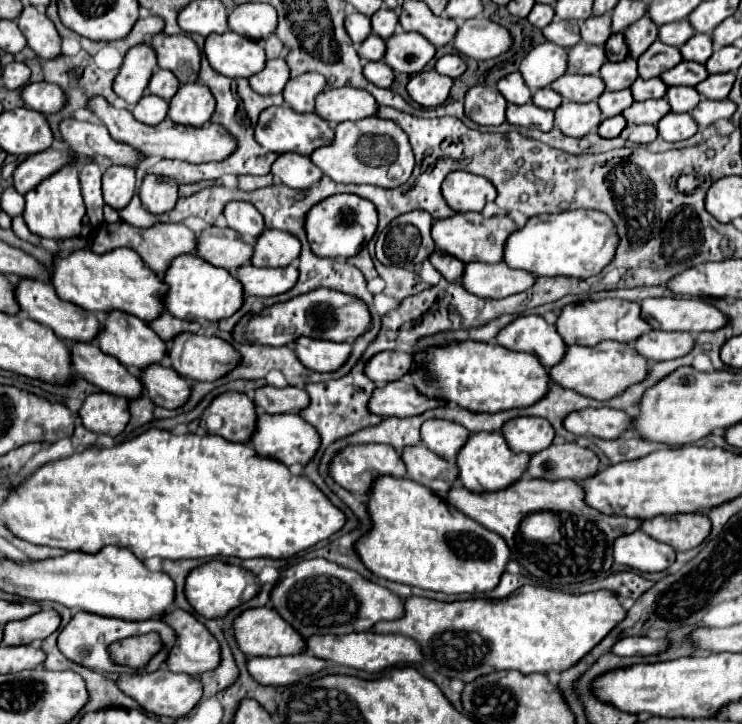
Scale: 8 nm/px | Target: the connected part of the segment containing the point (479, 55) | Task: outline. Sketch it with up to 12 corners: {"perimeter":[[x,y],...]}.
{"perimeter":[[489,18],[465,20],[453,38],[463,56],[497,58],[511,32]]}

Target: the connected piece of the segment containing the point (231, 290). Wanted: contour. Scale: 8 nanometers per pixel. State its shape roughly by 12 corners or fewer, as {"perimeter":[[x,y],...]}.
{"perimeter":[[197,254],[173,260],[165,308],[219,322],[245,300],[231,272]]}

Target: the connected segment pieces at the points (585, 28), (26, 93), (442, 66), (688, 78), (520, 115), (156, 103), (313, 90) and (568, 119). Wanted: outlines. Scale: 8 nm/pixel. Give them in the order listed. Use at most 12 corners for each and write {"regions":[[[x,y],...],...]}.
{"regions":[[[591,16],[581,24],[587,44],[605,44],[611,16]],[[33,82],[21,94],[25,106],[55,114],[67,94],[49,82]],[[459,54],[437,60],[435,70],[459,78],[467,64]],[[681,62],[661,78],[667,86],[697,86],[705,64]],[[533,102],[509,104],[507,122],[547,132],[553,112]],[[143,96],[133,108],[135,120],[155,126],[167,118],[169,104]],[[319,74],[291,78],[283,90],[295,112],[313,112],[327,82]],[[563,102],[555,126],[581,138],[601,124],[597,102]]]}

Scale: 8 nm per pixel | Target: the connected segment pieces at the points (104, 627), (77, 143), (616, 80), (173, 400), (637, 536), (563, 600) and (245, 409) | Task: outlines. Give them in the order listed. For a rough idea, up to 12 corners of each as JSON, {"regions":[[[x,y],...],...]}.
{"regions":[[[77,612],[57,638],[67,660],[103,672],[127,668],[109,658],[109,644],[159,632],[173,648],[163,620],[131,622]],[[63,120],[63,140],[77,156],[137,168],[147,158],[113,140],[105,126]],[[637,60],[605,62],[601,78],[609,90],[637,80]],[[161,364],[141,374],[149,400],[175,410],[191,396],[191,382]],[[641,530],[615,540],[615,562],[641,572],[667,570],[671,546]],[[611,590],[411,596],[371,630],[443,676],[573,668],[627,610]],[[241,392],[217,396],[207,414],[221,416],[213,434],[247,444],[255,432],[257,408]]]}

